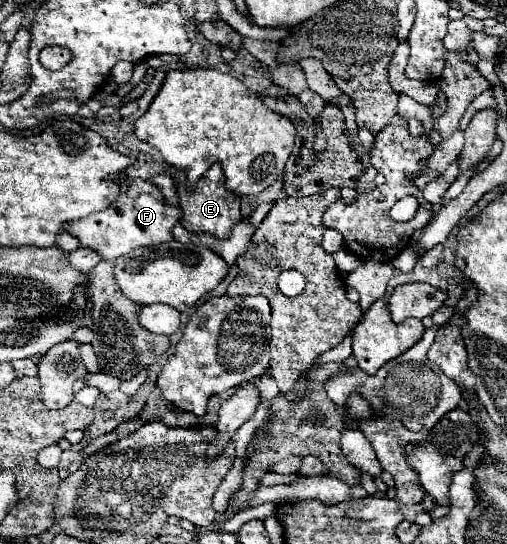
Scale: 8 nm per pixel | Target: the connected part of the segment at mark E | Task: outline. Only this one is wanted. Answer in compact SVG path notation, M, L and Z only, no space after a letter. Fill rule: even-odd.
M219 163L213 164L213 167L206 171L205 175L195 183L193 189L188 189L185 185L186 177L183 171L176 171L173 178L177 185L177 194L179 205L183 209L183 227L191 233L209 233L219 239L227 239L231 235L231 229L243 219L241 217L241 199L239 195L231 193L225 189L225 176Z

